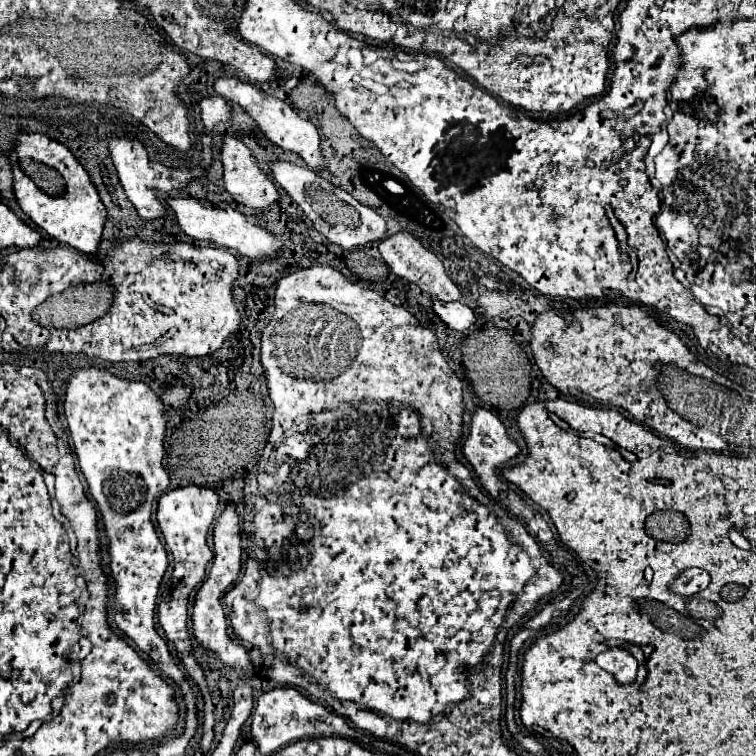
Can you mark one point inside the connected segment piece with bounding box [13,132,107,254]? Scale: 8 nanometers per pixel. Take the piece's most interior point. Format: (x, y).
(76, 217)

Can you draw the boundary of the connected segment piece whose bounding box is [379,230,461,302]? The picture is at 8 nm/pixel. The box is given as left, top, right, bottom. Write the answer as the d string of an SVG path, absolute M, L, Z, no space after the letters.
M401 230L385 240L379 242L379 252L383 256L383 260L387 262L387 266L391 268L393 274L397 274L399 278L405 278L413 284L417 284L423 292L431 294L433 298L437 300L445 300L445 302L451 302L451 300L461 300L461 290L453 284L453 280L447 276L445 272L445 266L441 264L441 260L431 254L429 250L423 248L423 244L411 236L407 230Z

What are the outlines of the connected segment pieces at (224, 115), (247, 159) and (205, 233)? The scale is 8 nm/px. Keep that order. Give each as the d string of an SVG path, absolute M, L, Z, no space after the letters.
M203 96L199 98L197 106L199 106L201 120L203 120L207 134L211 134L215 122L225 122L231 116L231 108L221 96Z
M233 136L223 138L221 162L223 162L225 190L237 204L263 208L279 198L275 184L257 166L249 148L241 140Z
M167 198L167 204L175 212L175 218L177 218L179 228L187 236L191 236L195 240L207 240L213 246L235 250L241 256L247 256L247 258L253 258L253 260L277 258L279 256L279 250L283 248L283 242L279 238L275 238L271 232L263 230L261 226L255 226L255 224L247 222L237 210L233 210L227 204L213 206L213 204L207 201L199 204L193 198Z

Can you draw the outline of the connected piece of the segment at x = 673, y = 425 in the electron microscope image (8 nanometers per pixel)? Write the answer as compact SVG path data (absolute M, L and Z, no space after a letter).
M593 306L567 312L567 316L557 310L541 312L531 326L531 350L541 374L551 386L555 386L563 394L577 396L579 390L595 404L625 408L639 424L649 426L661 436L667 436L677 444L693 450L737 450L735 446L731 446L733 422L729 434L717 434L705 430L705 426L693 426L689 420L675 414L667 406L667 400L657 388L659 370L655 368L655 364L673 364L681 370L687 370L689 374L703 376L715 384L721 384L721 378L717 378L717 372L707 368L703 362L693 362L685 366L685 362L691 360L691 356L687 356L691 352L685 348L679 336L647 316L645 306Z

